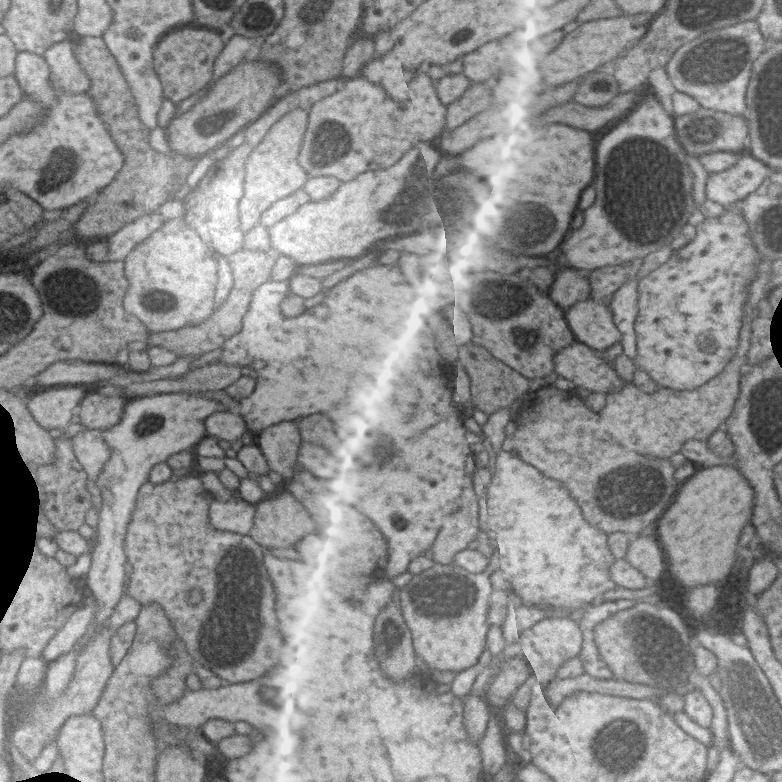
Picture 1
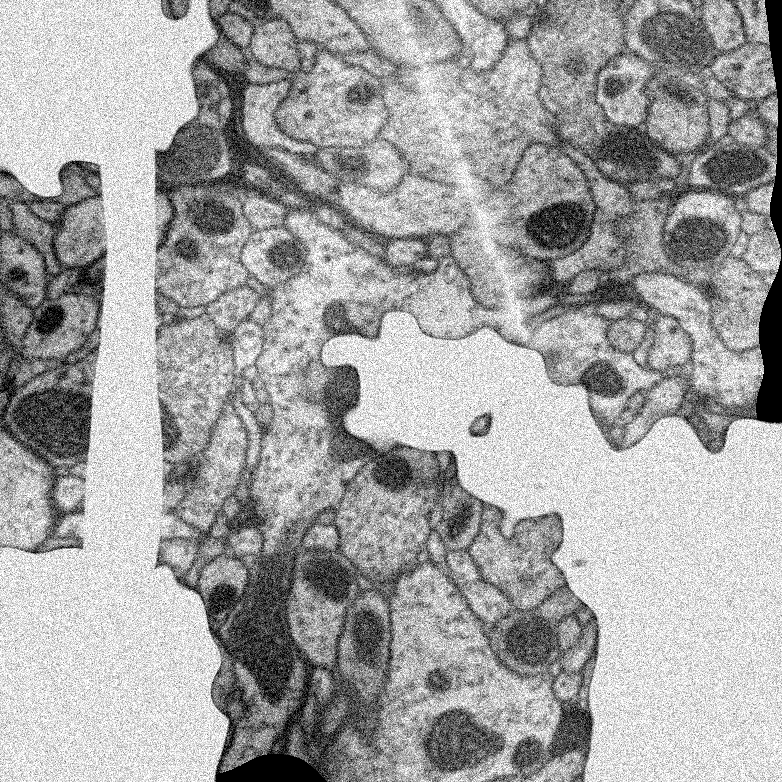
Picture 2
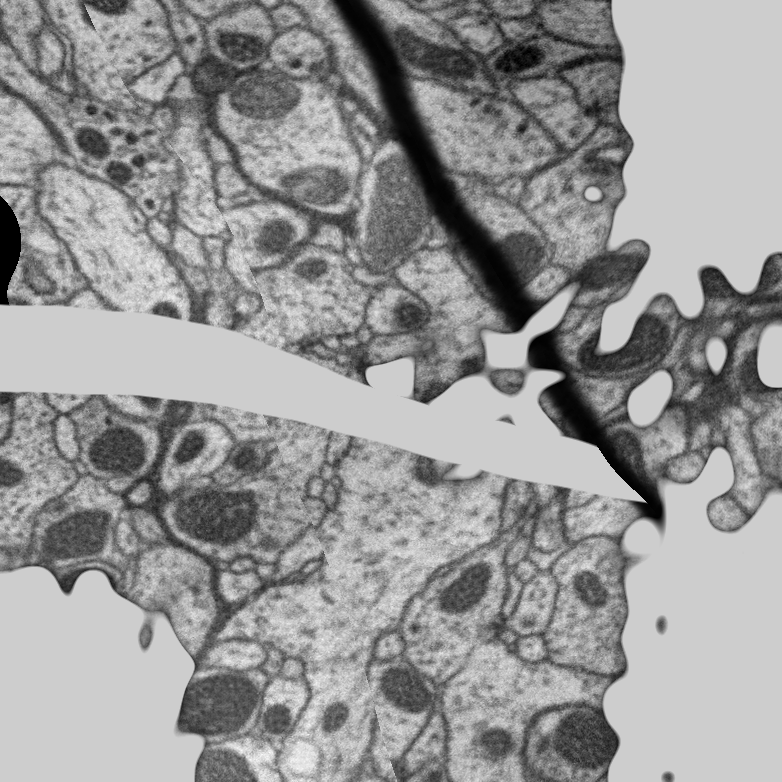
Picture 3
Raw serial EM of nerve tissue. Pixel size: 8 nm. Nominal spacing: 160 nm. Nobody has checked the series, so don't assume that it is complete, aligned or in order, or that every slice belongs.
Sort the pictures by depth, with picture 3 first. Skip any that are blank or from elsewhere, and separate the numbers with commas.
3, 2, 1

